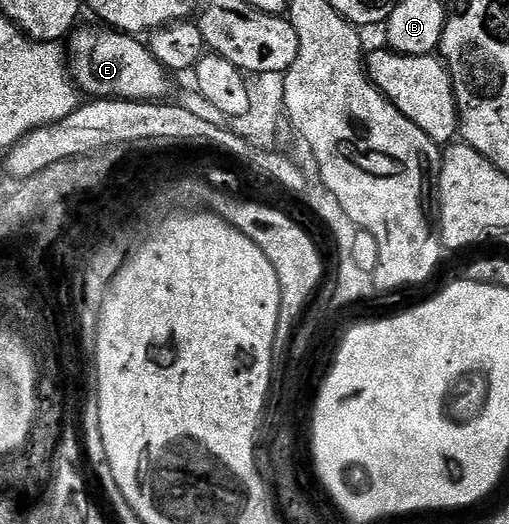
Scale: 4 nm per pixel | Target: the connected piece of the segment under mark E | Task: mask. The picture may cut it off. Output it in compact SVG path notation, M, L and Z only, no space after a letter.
M107 27L76 28L70 34L65 51L72 80L84 94L95 99L118 97L121 101L161 101L168 95L168 70L153 59L150 48L142 40Z

